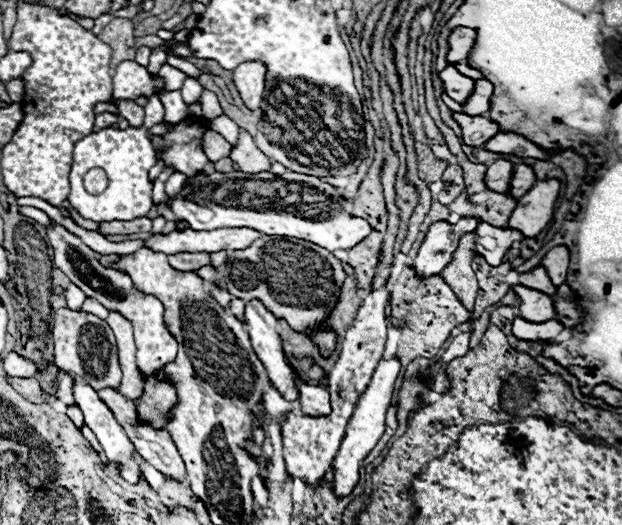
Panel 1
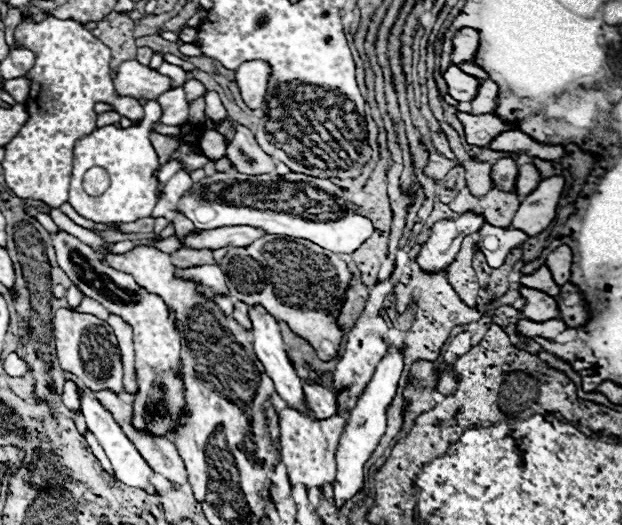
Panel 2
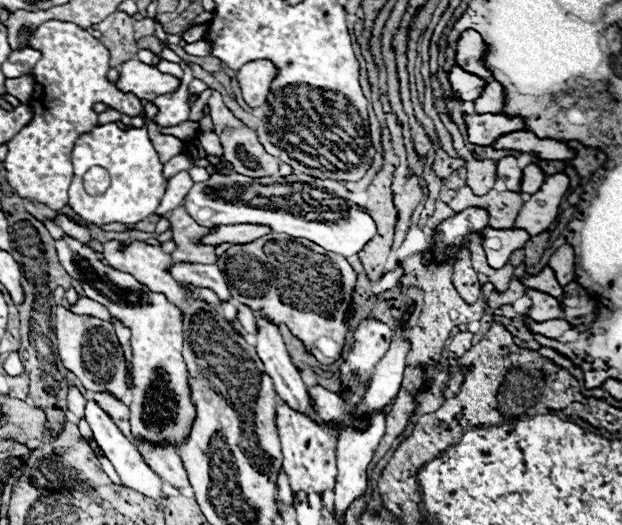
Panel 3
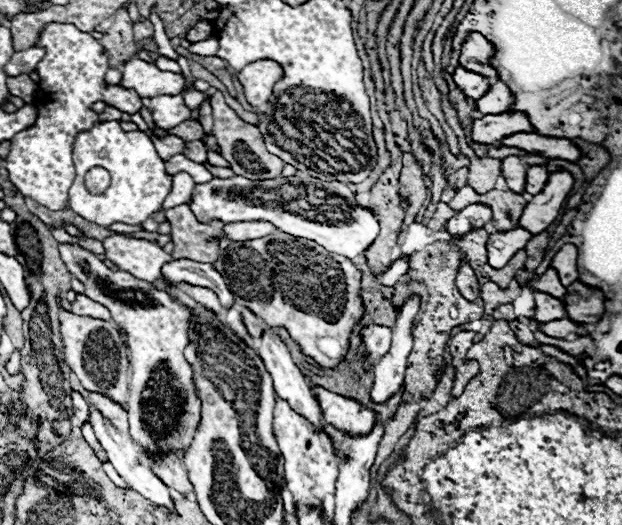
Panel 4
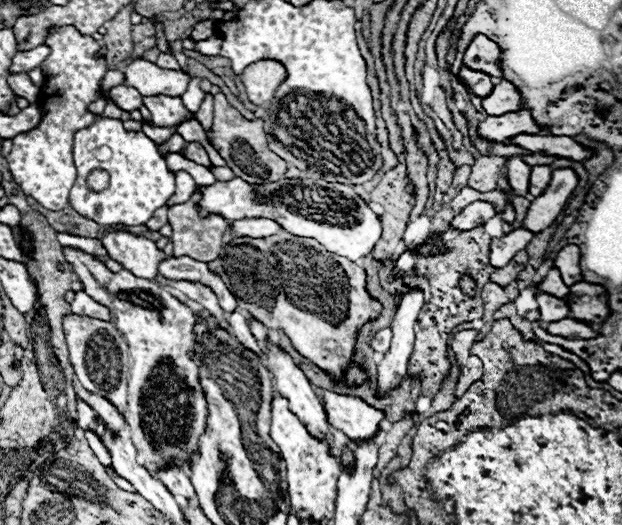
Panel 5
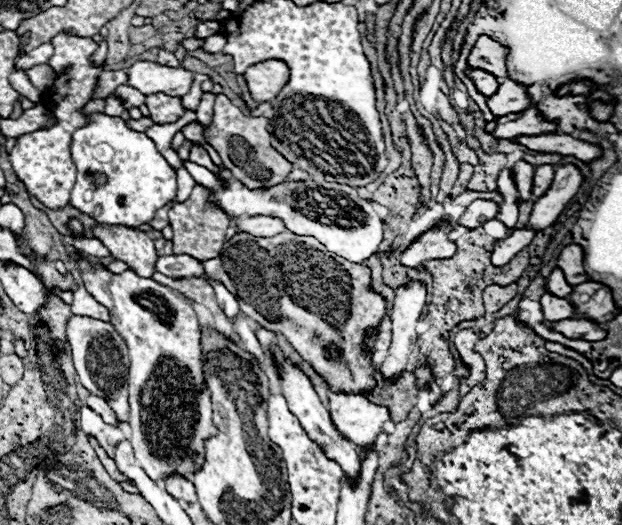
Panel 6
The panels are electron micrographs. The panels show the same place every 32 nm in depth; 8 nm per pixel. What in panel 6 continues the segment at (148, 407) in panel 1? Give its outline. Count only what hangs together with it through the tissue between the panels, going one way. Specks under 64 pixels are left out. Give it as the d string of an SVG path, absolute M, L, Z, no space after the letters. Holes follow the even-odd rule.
M68 252L68 256L78 264L88 294L108 308L110 322L128 344L128 424L138 464L156 482L174 470L192 480L204 454L204 438L216 434L216 428L212 426L210 392L202 378L200 324L190 300L152 278L136 276L132 270L112 274L102 264L94 264L90 256L82 256L80 252Z

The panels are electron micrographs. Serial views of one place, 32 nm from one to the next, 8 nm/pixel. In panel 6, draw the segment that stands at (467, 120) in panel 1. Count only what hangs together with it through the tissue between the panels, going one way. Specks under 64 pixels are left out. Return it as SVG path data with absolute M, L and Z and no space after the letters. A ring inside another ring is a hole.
M534 108L516 112L516 114L506 114L500 116L498 120L488 120L484 130L488 134L492 134L498 140L508 140L508 138L516 138L520 134L540 134L540 132L552 132L556 126L550 122L544 122L536 116Z

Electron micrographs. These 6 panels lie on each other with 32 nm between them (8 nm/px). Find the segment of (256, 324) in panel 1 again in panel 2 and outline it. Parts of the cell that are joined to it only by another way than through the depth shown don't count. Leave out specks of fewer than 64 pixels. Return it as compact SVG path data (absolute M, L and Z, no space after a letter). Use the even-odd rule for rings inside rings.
M248 306L248 316L250 316L250 322L252 322L252 338L254 338L254 352L256 356L260 358L260 362L264 364L268 376L272 378L274 382L274 388L276 392L290 404L290 406L296 406L300 412L304 412L304 394L302 394L302 380L298 378L292 362L288 360L288 354L284 350L284 342L282 342L282 336L280 336L280 330L278 330L278 322L262 308L262 306Z

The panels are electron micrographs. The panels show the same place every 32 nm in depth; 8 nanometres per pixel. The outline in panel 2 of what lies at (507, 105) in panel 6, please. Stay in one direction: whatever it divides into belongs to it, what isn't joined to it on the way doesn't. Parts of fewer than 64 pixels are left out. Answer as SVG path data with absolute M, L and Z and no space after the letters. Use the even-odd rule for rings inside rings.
M480 80L480 90L470 102L470 112L492 112L496 108L498 88L490 80Z

